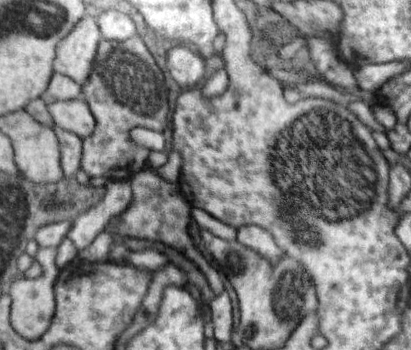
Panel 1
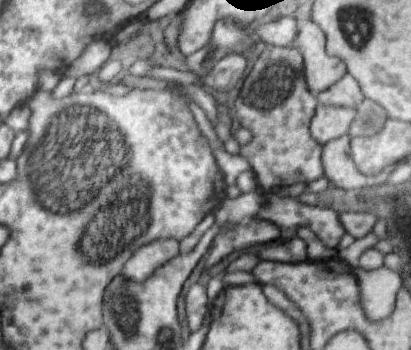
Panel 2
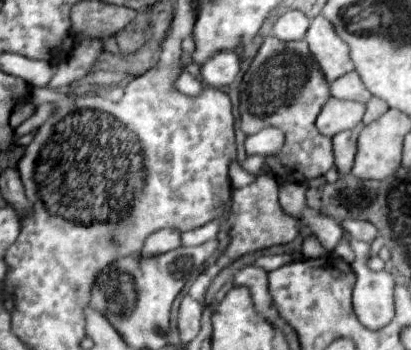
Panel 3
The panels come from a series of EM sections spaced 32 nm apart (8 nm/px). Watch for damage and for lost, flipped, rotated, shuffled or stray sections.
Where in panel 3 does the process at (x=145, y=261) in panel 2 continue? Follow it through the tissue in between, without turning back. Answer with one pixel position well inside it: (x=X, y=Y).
(x=161, y=242)

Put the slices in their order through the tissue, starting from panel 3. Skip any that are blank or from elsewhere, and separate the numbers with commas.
3, 1, 2

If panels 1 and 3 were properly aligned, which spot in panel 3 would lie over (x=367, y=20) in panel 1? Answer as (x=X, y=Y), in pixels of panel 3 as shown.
(x=50, y=15)

